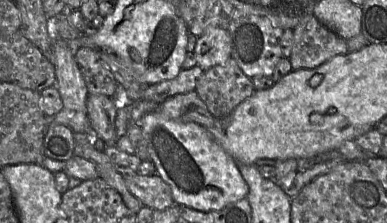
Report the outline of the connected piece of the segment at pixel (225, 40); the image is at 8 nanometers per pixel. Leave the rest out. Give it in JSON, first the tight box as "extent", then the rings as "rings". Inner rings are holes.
{"extent":[194,26,231,71],"rings":[[[211,26],[197,38],[194,55],[197,65],[206,71],[231,57],[231,37],[228,29]]]}

